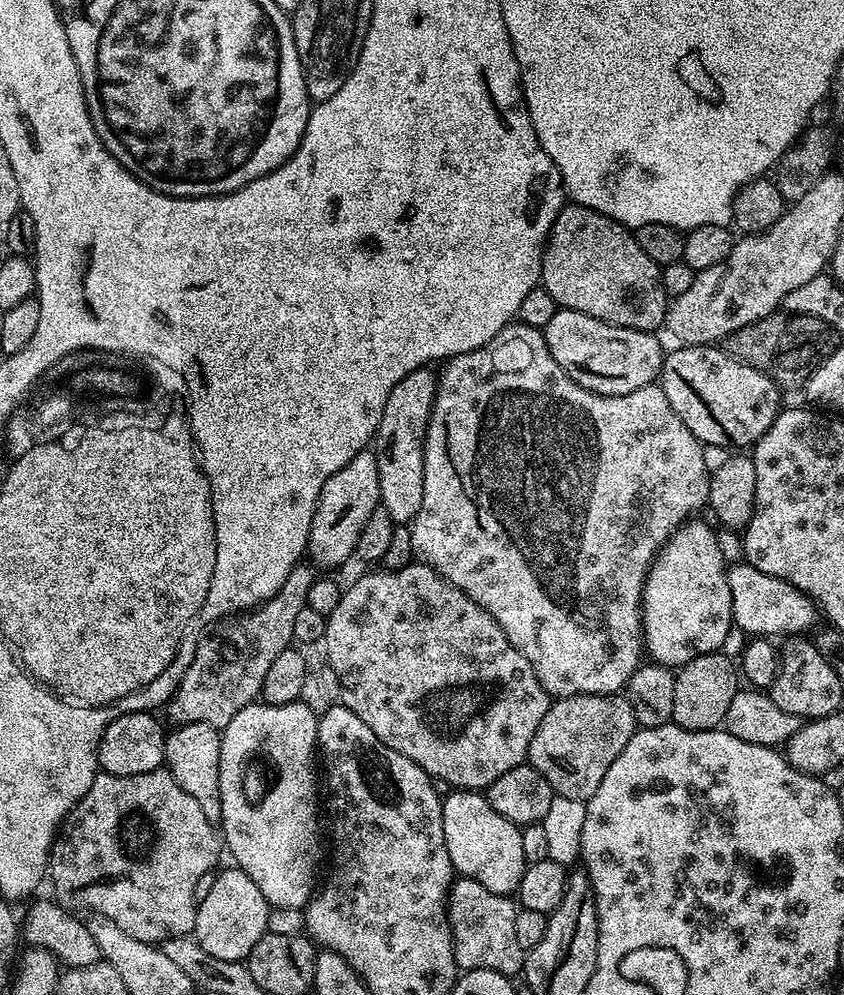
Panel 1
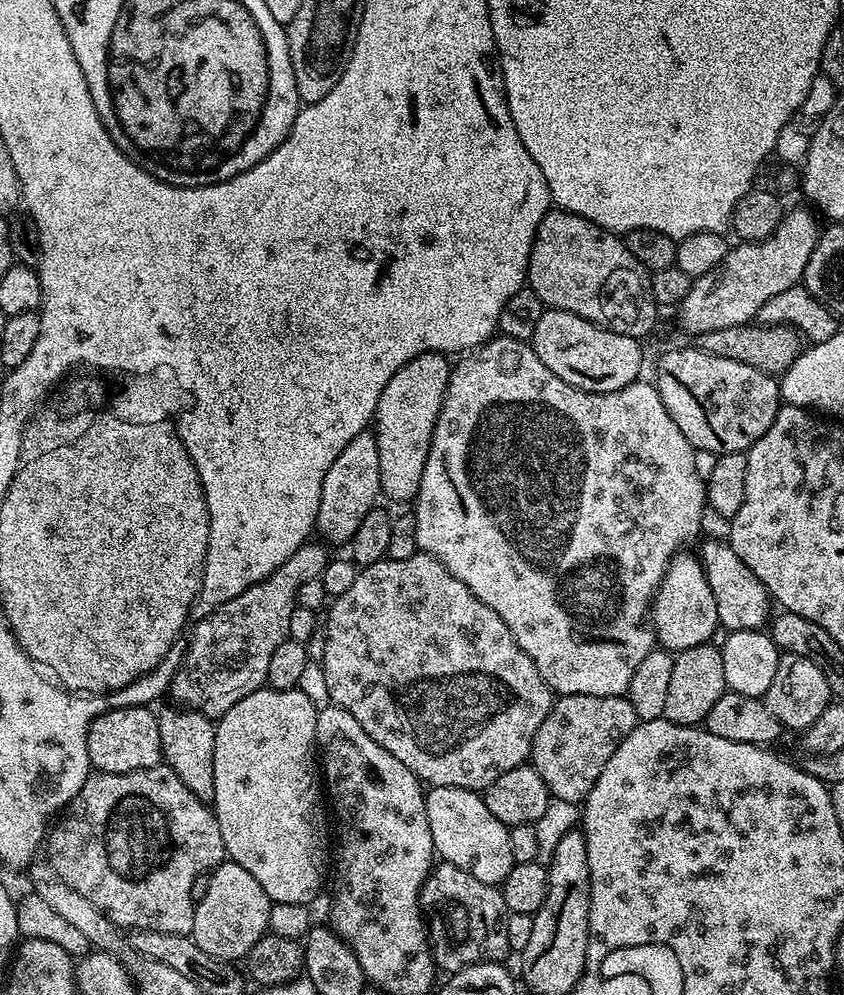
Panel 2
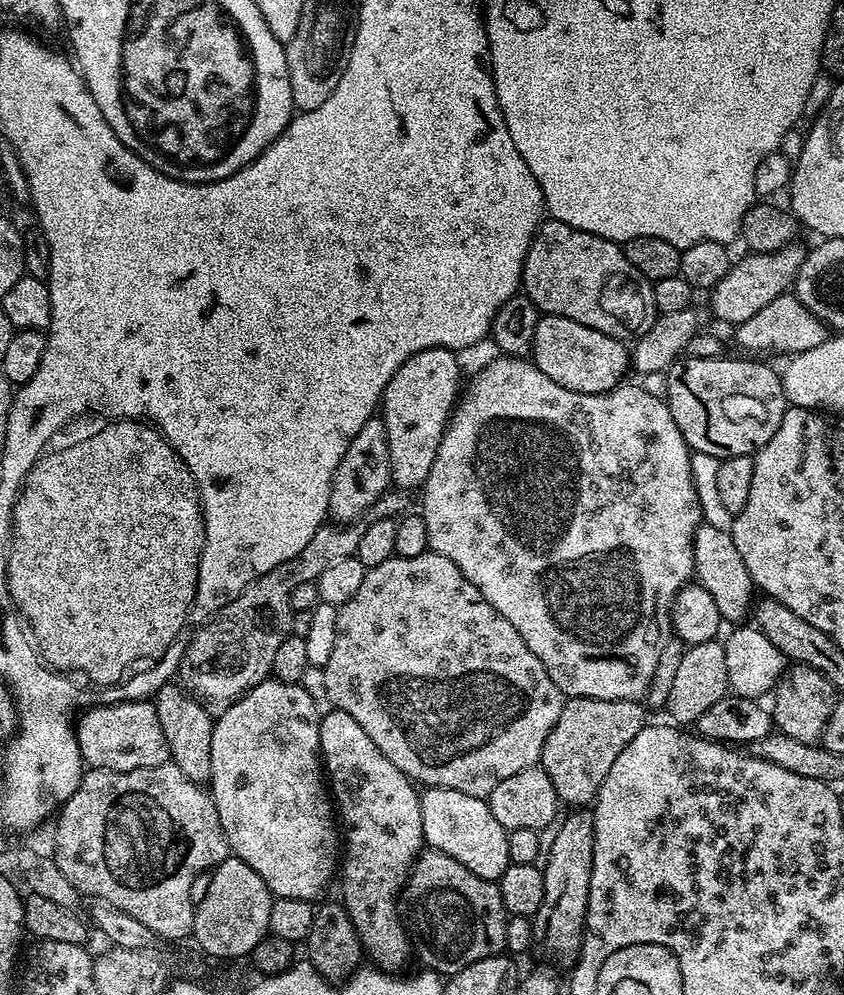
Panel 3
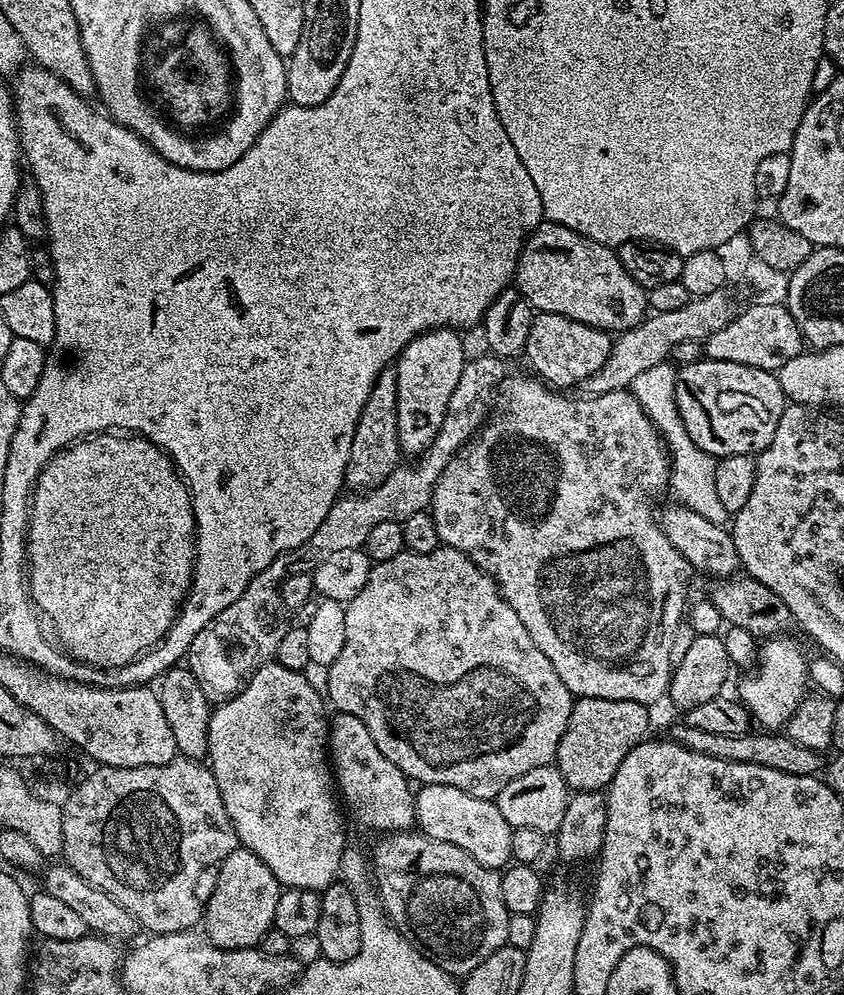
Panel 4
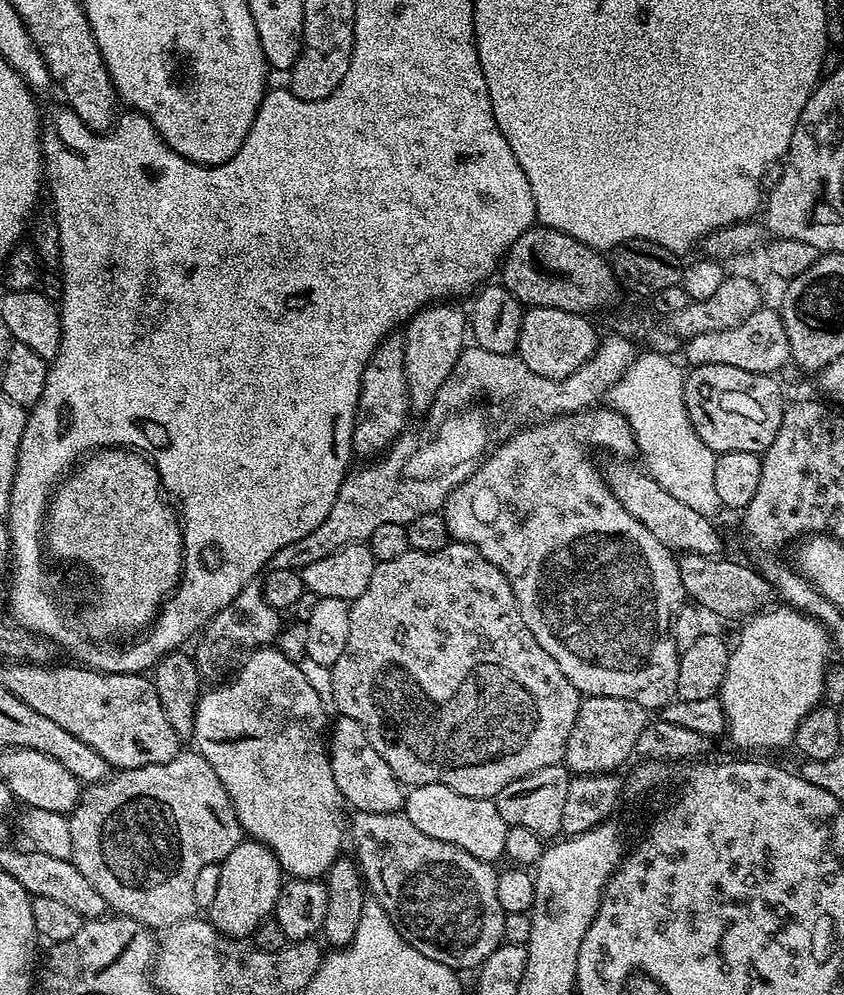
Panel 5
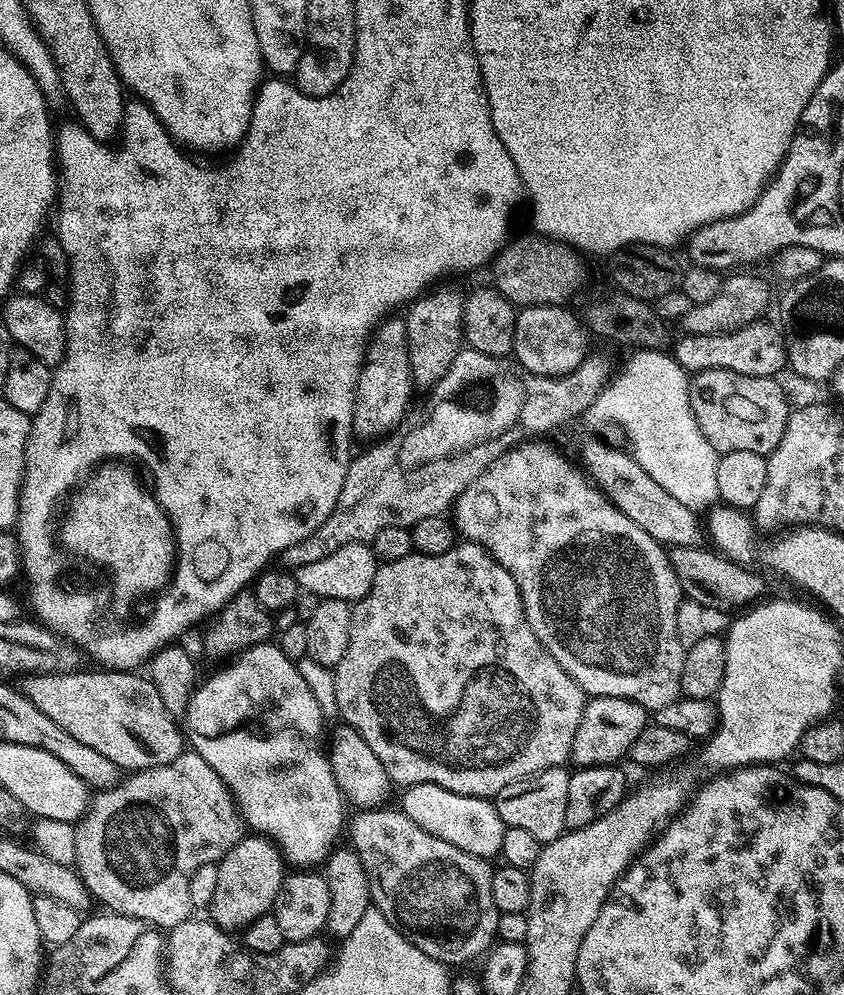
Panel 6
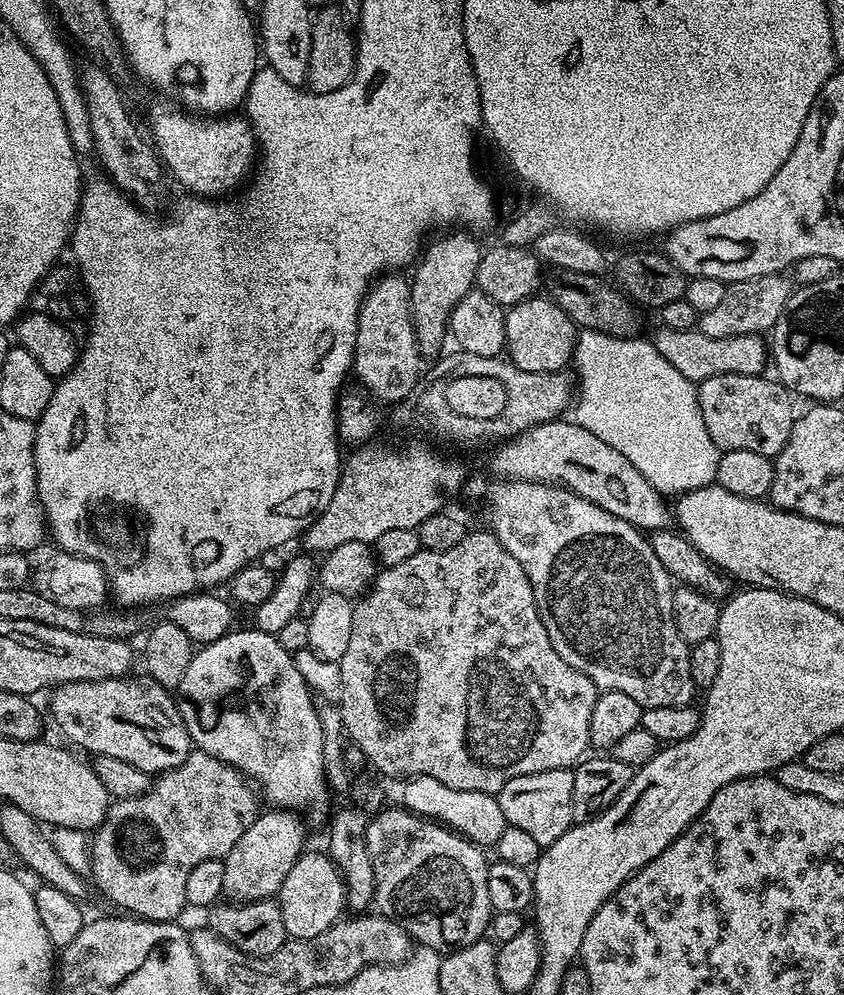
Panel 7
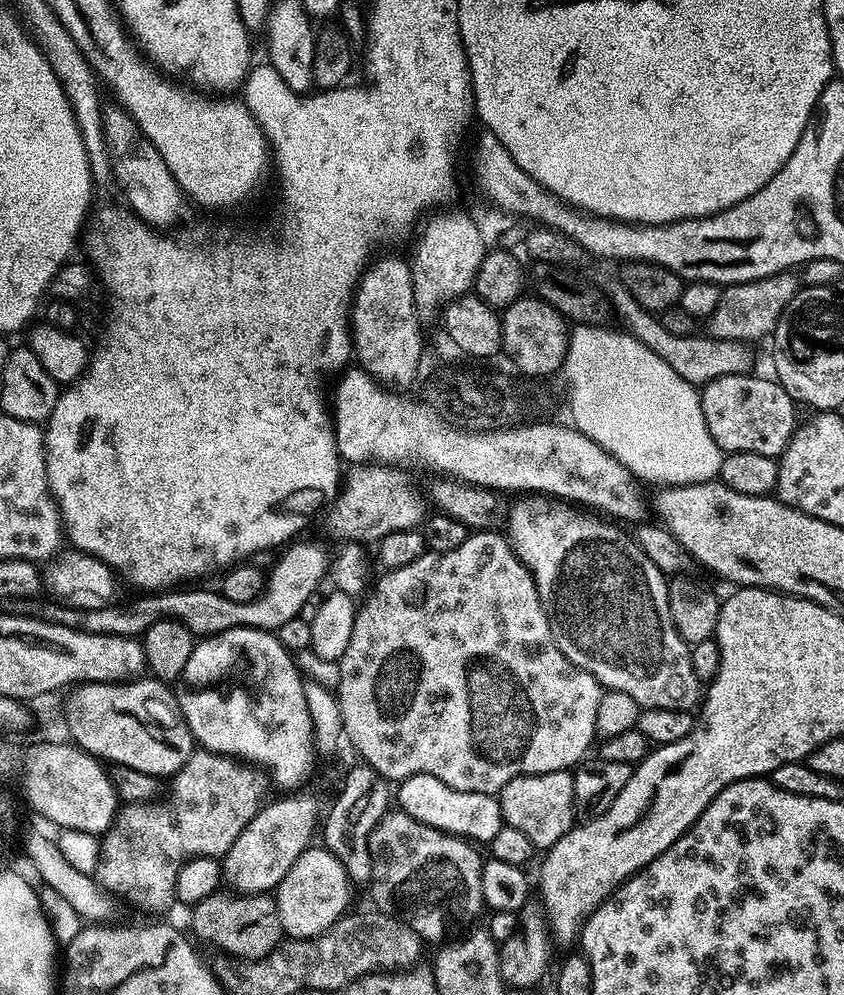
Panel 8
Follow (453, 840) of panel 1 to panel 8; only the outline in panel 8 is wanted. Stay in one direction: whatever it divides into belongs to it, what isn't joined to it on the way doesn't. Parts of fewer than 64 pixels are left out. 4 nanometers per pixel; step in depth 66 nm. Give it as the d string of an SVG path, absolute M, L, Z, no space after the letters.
M418 774L399 781L394 796L398 801L399 811L405 812L410 818L436 828L439 832L459 836L469 842L492 840L504 823L504 815L500 813L500 801L496 796L454 790L446 786L446 782L430 774Z

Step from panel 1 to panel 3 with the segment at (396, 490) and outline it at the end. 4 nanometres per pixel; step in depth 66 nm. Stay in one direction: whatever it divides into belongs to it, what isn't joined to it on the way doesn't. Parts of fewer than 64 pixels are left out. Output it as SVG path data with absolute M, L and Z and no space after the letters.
M427 348L415 352L390 378L382 397L382 419L389 443L391 483L400 488L419 489L434 466L444 429L462 392L460 364L450 348Z

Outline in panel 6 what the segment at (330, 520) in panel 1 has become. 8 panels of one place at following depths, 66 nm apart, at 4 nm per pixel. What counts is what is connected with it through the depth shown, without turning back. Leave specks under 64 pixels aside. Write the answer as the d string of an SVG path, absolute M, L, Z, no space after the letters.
M383 319L365 347L364 363L356 381L352 428L357 437L369 440L389 435L402 420L412 396L414 381L410 370L408 335L403 319Z

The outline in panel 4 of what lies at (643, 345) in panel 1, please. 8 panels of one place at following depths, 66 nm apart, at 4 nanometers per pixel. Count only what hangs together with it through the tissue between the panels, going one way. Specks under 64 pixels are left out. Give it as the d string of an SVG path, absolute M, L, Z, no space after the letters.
M536 312L532 317L530 336L526 338L523 355L539 379L556 390L572 390L575 384L583 385L595 372L602 370L612 349L613 337L607 332L574 322L562 314Z

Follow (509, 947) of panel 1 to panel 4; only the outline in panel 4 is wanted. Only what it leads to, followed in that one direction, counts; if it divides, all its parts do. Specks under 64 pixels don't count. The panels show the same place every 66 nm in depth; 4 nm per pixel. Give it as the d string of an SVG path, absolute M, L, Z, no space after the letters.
M416 830L399 834L386 834L377 840L380 841L372 848L372 872L370 871L370 876L374 881L376 894L380 897L380 907L384 909L384 915L388 917L388 921L400 931L402 938L406 938L406 942L413 944L423 956L430 958L430 962L434 962L452 976L463 978L469 972L473 972L483 960L490 958L490 954L494 954L494 950L507 945L506 926L510 913L506 902L502 902L502 882L500 881L500 872L497 869L487 868L478 862L474 862L474 858L470 858L470 854L466 854L466 850L458 850L458 846L450 846L450 842L438 842L438 838L430 838Z

